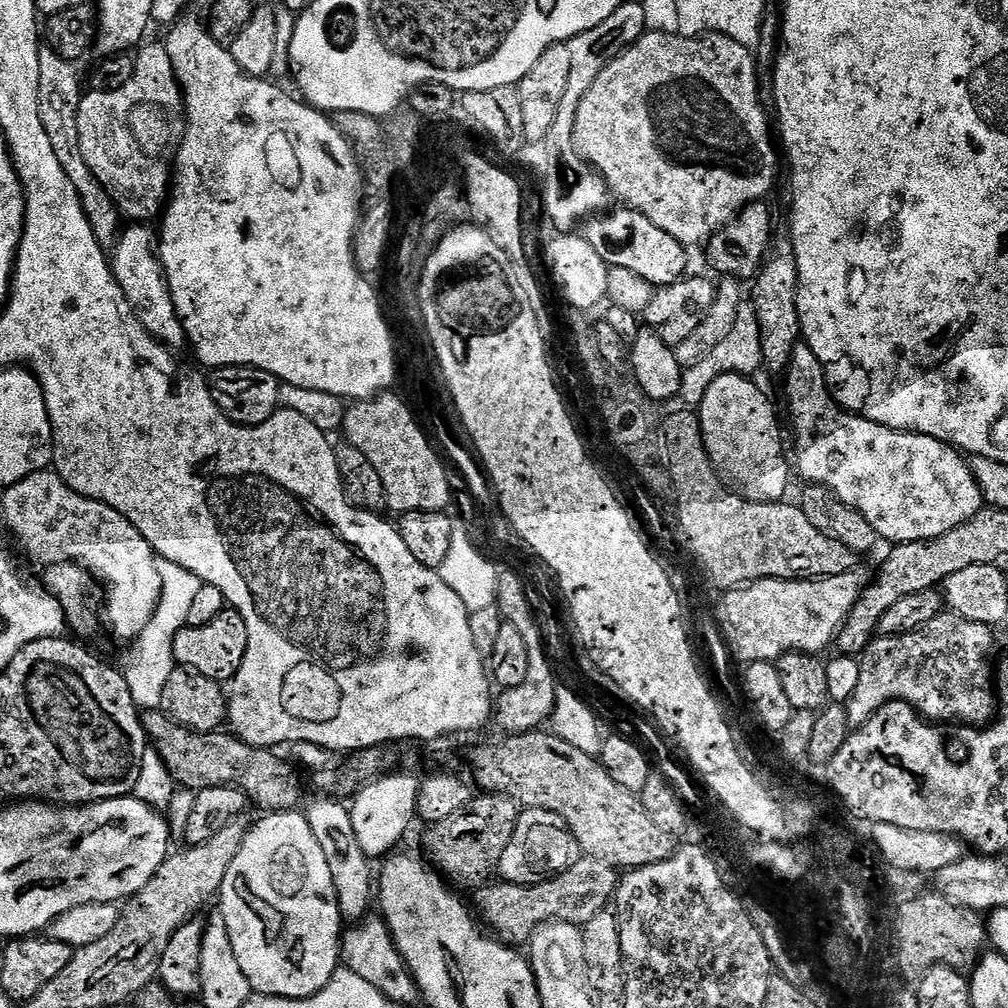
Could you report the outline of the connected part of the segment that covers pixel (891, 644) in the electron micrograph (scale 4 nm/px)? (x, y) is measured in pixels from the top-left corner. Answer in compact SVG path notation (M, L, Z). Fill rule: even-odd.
M945 610L940 613L938 618L934 618L934 622L926 622L926 626L922 626L922 630L914 630L910 634L902 634L901 636L880 636L879 638L873 639L872 643L864 649L862 655L859 657L862 675L858 677L858 687L854 689L854 694L850 694L846 705L849 729L855 730L862 727L884 704L901 698L912 698L908 696L916 696L916 700L914 699L914 707L916 711L929 722L963 722L968 726L987 726L993 723L994 717L998 712L998 692L994 687L994 664L992 668L992 651L996 648L996 636L992 632L995 631L991 624L970 622L954 611Z

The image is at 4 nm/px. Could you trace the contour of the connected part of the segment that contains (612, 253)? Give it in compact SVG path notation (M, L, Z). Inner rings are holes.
M627 206L621 209L621 212L609 211L607 214L597 215L589 219L583 225L585 228L582 228L583 237L601 255L608 267L631 270L654 286L673 284L685 279L689 271L689 249L680 244L678 238L670 238L666 230L658 230L658 226L654 226L654 222L650 222L650 218L646 218L640 212Z

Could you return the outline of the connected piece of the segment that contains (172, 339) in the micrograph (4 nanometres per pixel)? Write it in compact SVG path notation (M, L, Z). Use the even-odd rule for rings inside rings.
M136 222L121 231L120 239L115 245L116 254L111 257L112 273L120 284L122 294L126 294L126 302L130 302L130 310L134 310L134 318L142 322L142 326L151 336L180 354L183 348L189 347L188 335L176 313L174 298L168 289L168 280L164 276L164 263L160 260L158 232L155 227L144 222Z

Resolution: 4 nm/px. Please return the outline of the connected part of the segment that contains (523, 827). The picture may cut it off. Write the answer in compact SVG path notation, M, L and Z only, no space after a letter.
M525 808L514 830L514 838L510 838L510 846L506 846L500 859L498 876L506 884L540 884L543 880L553 880L581 858L579 844L563 818L550 810Z

